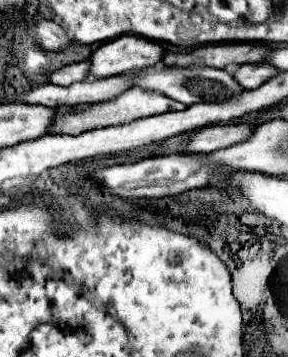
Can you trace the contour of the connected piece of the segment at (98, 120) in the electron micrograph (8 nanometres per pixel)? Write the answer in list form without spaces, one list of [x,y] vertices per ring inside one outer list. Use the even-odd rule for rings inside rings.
[[[130,88],[124,94],[118,94],[116,98],[104,100],[104,102],[78,104],[74,108],[58,108],[56,114],[54,114],[52,126],[50,126],[50,134],[80,134],[80,132],[86,132],[86,130],[104,128],[104,126],[112,126],[112,124],[124,124],[124,122],[132,122],[136,118],[164,114],[164,112],[172,112],[172,110],[184,110],[184,108],[186,106],[182,102],[176,102],[168,96],[148,92],[148,90],[140,90],[140,88]]]

